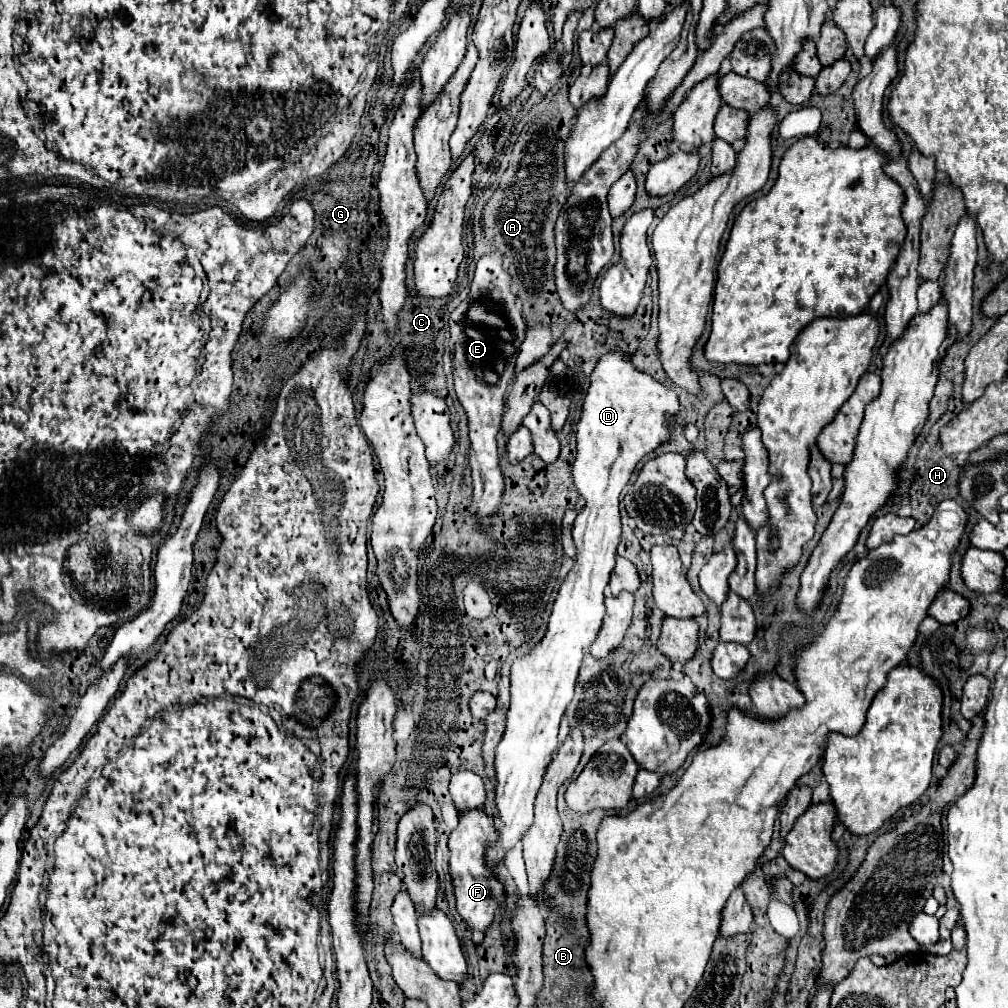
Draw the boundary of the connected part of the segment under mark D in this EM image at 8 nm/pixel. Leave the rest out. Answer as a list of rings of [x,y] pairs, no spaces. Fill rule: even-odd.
[[[607,353],[599,359],[597,367],[591,373],[591,385],[589,391],[583,399],[583,409],[581,409],[581,419],[577,423],[577,457],[573,463],[573,479],[579,489],[579,495],[585,497],[585,507],[577,515],[575,525],[573,525],[573,541],[577,547],[577,557],[575,565],[565,577],[549,623],[543,639],[535,643],[525,655],[517,657],[513,667],[511,667],[511,703],[507,709],[507,719],[505,719],[505,733],[495,747],[495,801],[499,809],[499,821],[501,827],[497,829],[497,839],[487,845],[485,849],[485,861],[491,871],[495,871],[505,855],[515,847],[517,841],[527,833],[533,821],[533,801],[539,793],[539,785],[543,781],[543,773],[547,765],[551,763],[553,753],[557,751],[559,745],[559,723],[561,717],[573,699],[573,689],[575,689],[575,679],[577,671],[583,659],[583,651],[595,641],[603,615],[605,615],[605,605],[603,605],[603,589],[609,583],[609,575],[615,567],[615,555],[617,555],[617,545],[621,539],[621,519],[619,519],[619,493],[621,489],[629,483],[629,477],[635,469],[635,465],[657,449],[661,443],[669,439],[669,433],[673,427],[673,417],[679,411],[679,401],[677,393],[663,383],[655,381],[651,375],[635,369],[623,353]]]

